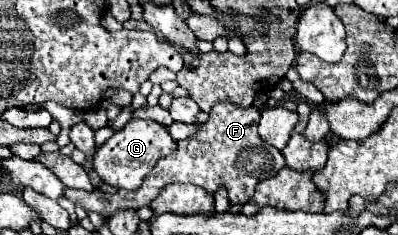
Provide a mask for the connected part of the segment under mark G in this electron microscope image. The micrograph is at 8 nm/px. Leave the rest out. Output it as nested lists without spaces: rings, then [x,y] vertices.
[[[130,120],[120,132],[114,132],[114,136],[104,142],[96,154],[94,154],[94,172],[110,186],[136,190],[144,176],[154,168],[154,162],[160,158],[176,152],[176,140],[170,136],[168,128],[164,124],[158,124],[154,120]]]

